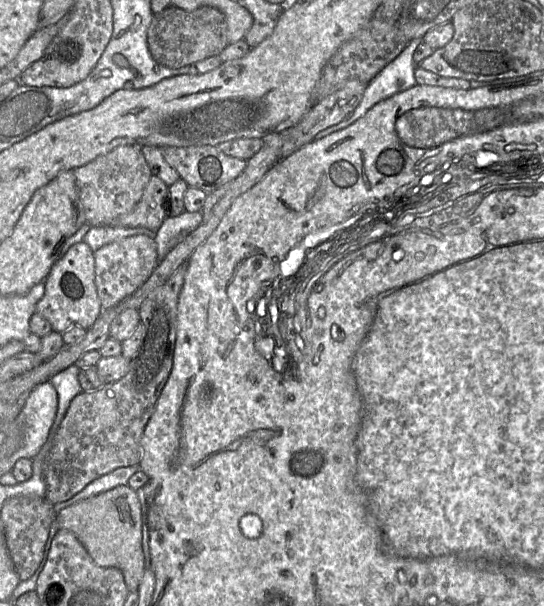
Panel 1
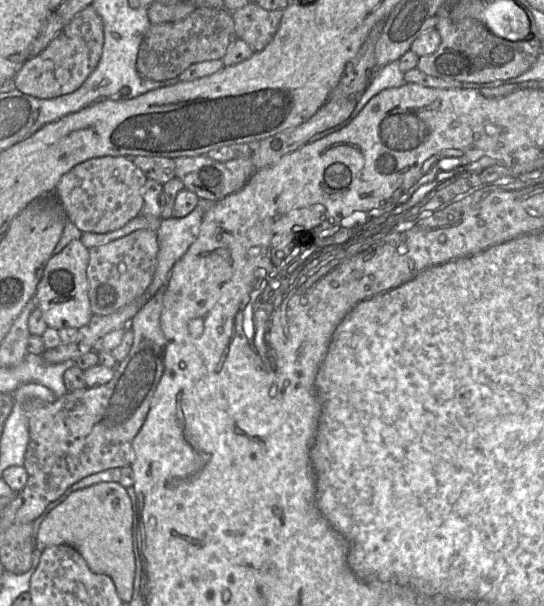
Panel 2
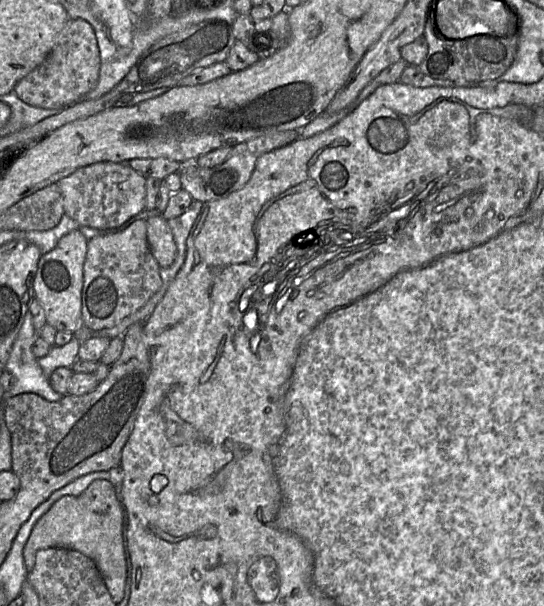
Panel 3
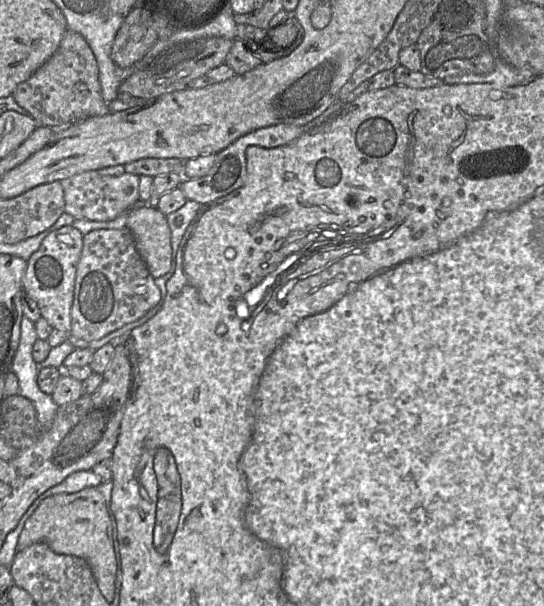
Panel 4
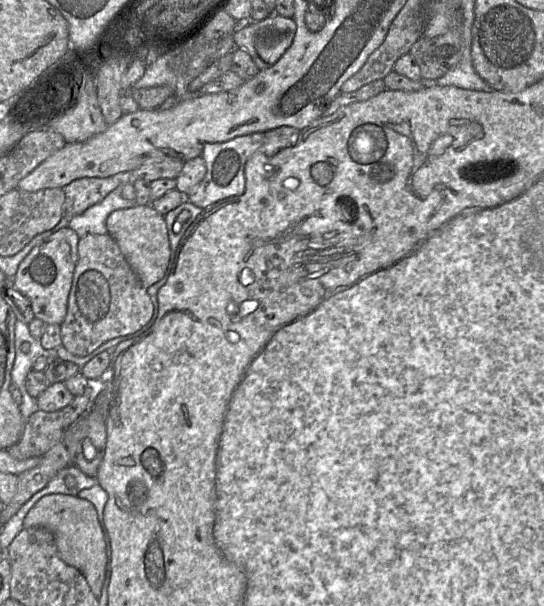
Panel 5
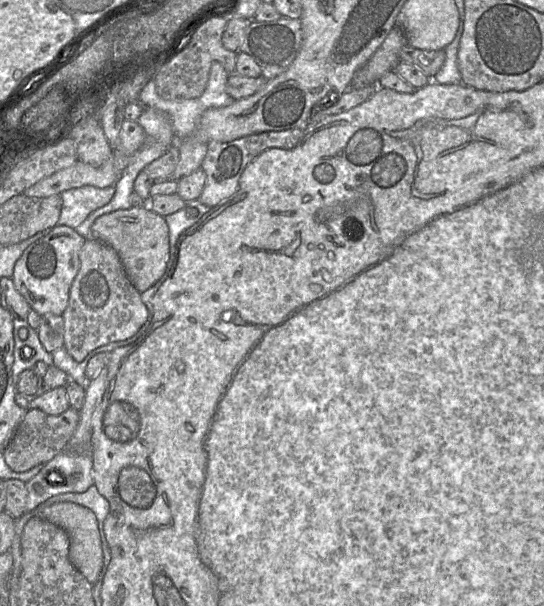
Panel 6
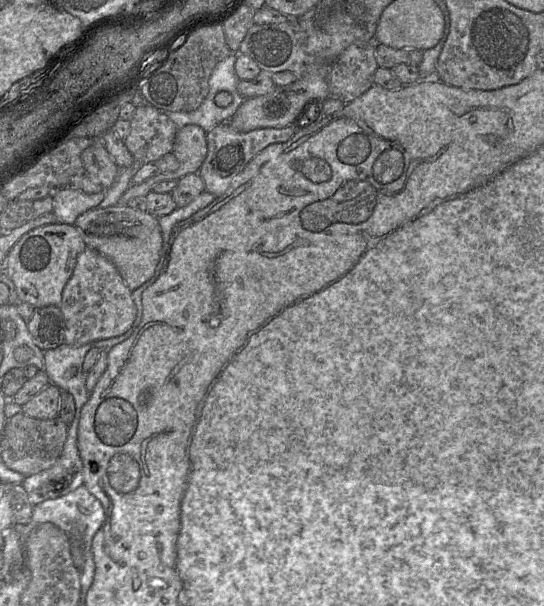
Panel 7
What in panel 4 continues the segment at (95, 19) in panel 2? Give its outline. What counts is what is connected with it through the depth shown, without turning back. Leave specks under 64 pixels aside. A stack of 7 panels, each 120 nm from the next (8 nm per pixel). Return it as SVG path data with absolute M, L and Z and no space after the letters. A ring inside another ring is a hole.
M67 30L52 57L12 93L17 104L30 115L36 127L68 128L88 118L110 113L99 82L97 61L90 46L77 32Z

